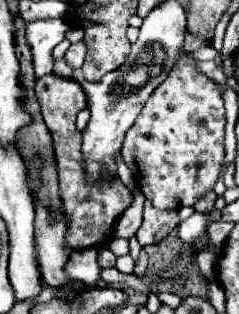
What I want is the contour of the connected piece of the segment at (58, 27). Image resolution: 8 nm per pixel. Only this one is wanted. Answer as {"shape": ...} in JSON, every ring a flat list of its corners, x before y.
{"shape":[[41,19,25,25,25,39,33,53,33,69,37,77,43,77,53,71,53,47,65,39,65,33,71,29,69,19]]}

